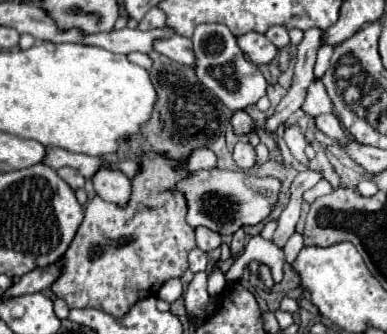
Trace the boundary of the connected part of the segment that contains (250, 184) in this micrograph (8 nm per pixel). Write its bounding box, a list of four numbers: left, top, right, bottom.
[176,171,280,235]

